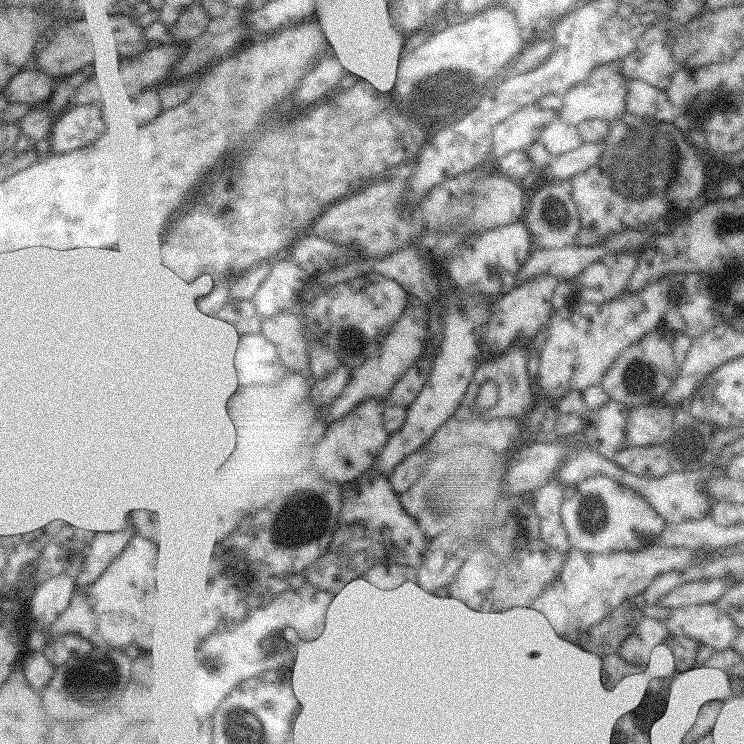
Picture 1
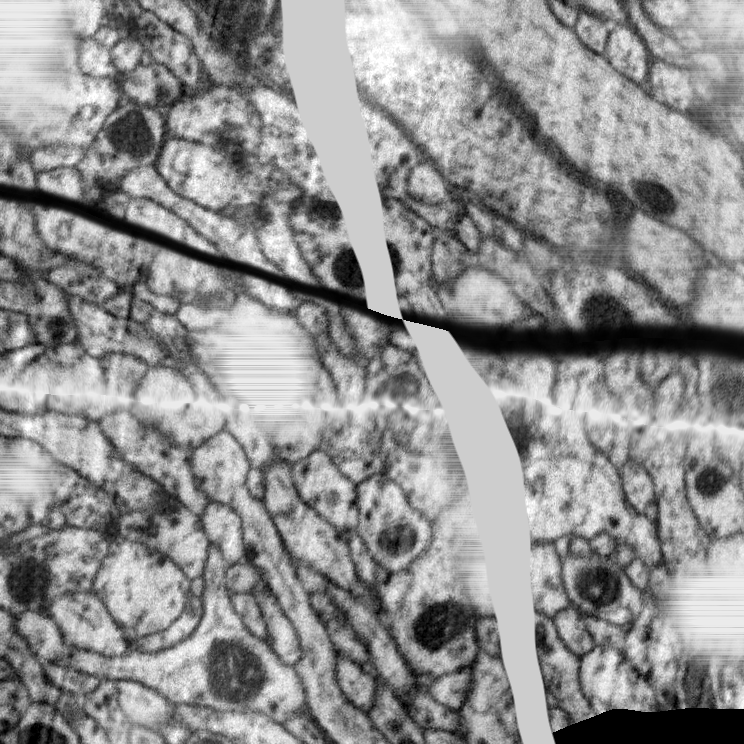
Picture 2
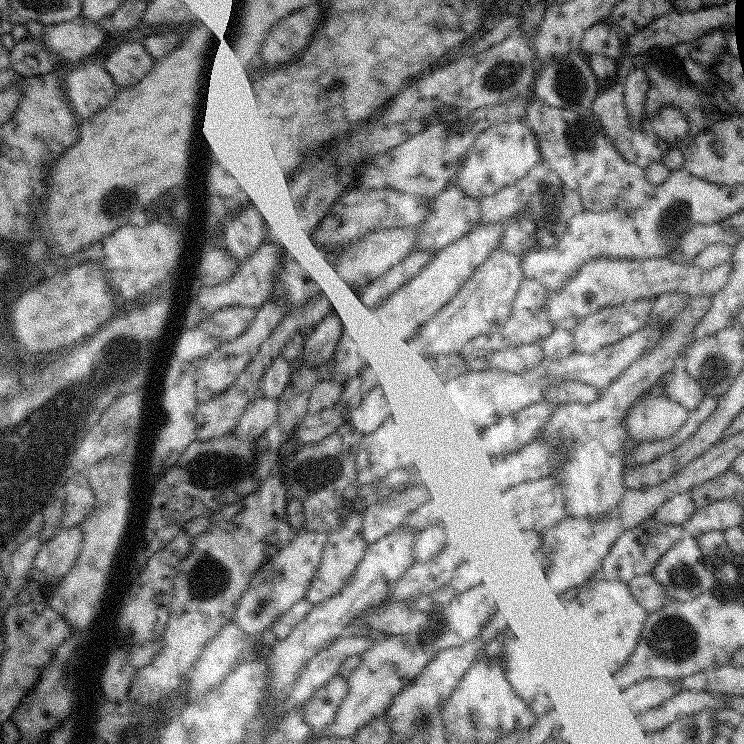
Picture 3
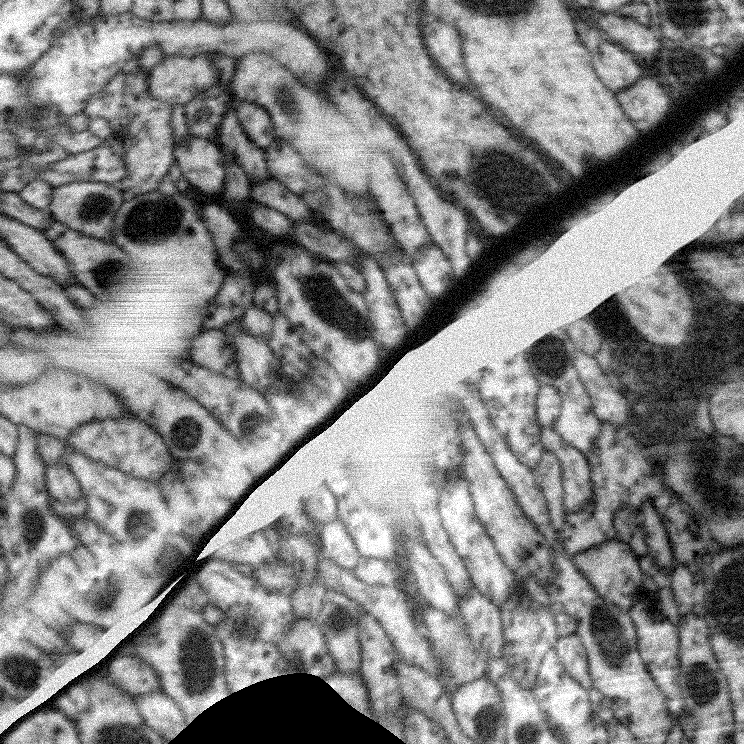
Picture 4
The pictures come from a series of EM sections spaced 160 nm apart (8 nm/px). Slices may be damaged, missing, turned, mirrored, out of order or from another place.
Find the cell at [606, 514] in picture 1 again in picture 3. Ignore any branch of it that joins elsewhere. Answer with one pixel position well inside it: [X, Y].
[651, 418]

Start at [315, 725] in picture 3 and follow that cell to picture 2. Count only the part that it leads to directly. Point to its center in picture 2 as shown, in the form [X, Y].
[358, 687]

